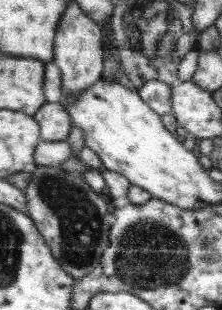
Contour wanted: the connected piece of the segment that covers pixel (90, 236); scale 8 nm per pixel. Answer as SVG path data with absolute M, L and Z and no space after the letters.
M33 165L30 170L31 179L23 189L27 214L44 236L61 269L77 279L88 276L99 265L99 258L103 258L107 248L107 230L112 228L107 202L78 172L67 172L56 165Z

